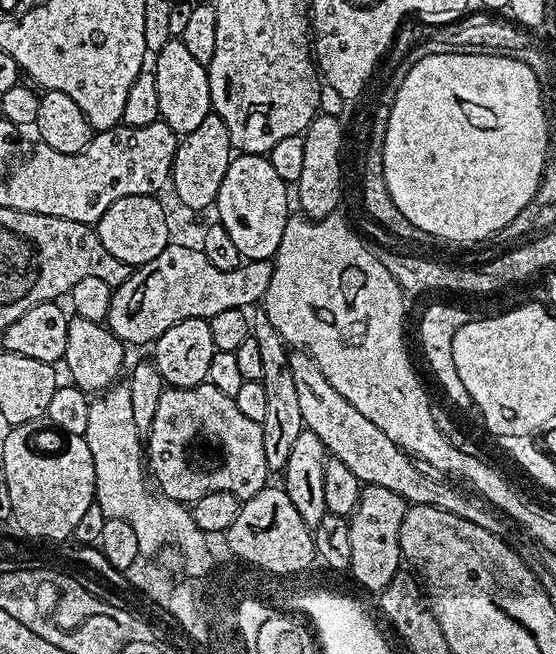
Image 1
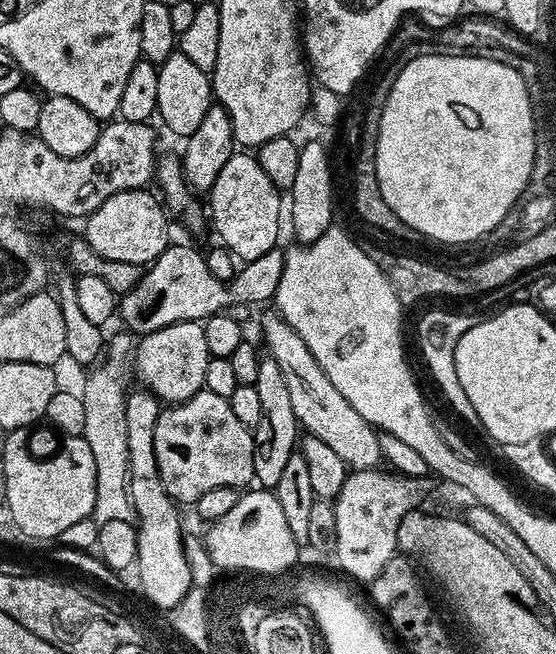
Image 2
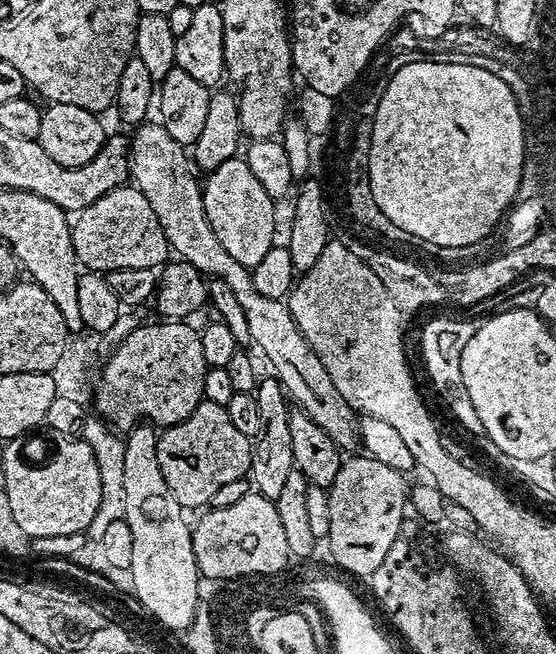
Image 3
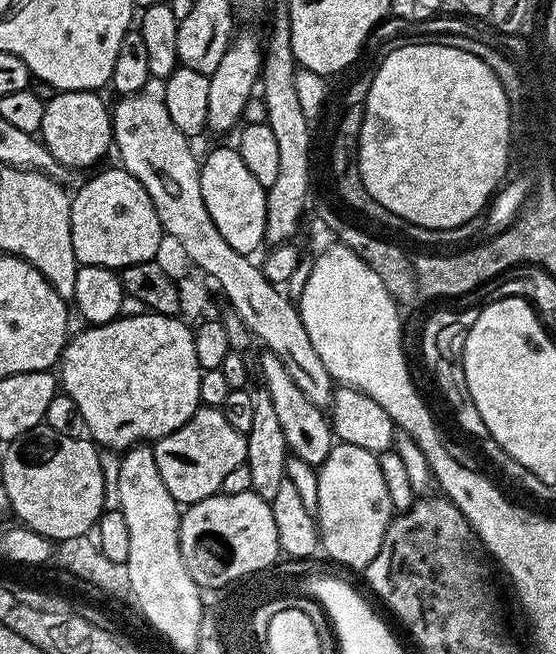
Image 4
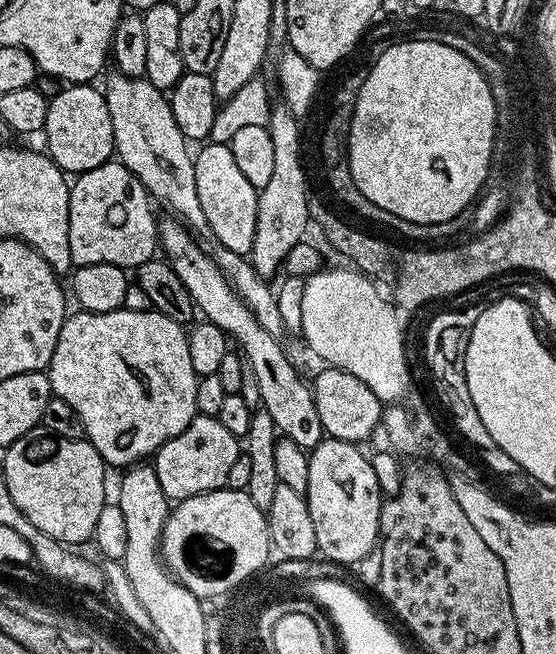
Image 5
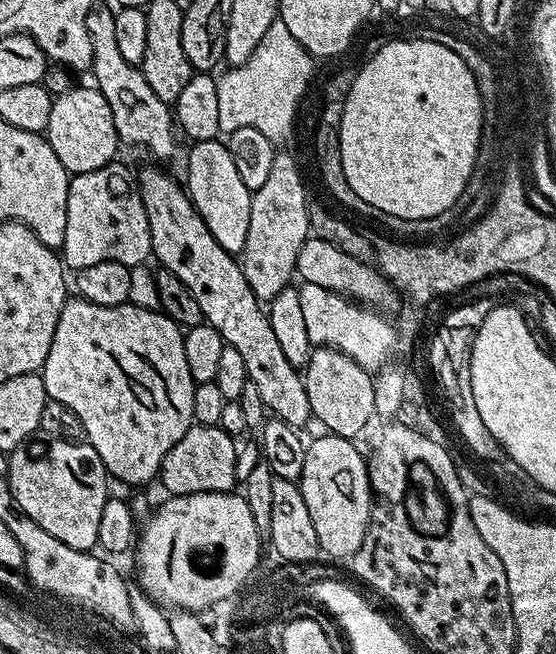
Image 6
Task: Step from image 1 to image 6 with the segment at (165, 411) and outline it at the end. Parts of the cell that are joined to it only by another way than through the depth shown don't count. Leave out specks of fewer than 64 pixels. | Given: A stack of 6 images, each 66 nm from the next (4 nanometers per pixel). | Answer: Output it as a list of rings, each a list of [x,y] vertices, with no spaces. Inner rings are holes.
[[[196,424],[188,428],[182,438],[166,454],[166,458],[160,467],[158,477],[159,483],[164,483],[165,493],[173,496],[189,496],[199,492],[232,492],[235,484],[238,484],[238,472],[236,476],[236,444],[233,437],[228,436],[218,426],[206,426],[205,424]]]

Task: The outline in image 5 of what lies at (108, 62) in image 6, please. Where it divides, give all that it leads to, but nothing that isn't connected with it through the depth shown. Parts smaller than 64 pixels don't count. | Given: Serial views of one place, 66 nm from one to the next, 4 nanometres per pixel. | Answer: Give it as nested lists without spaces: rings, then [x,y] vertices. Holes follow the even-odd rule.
[[[113,74],[108,85],[102,88],[106,106],[110,110],[110,126],[114,126],[114,152],[119,163],[125,164],[142,182],[153,201],[165,204],[173,217],[187,224],[201,241],[207,242],[206,248],[214,263],[223,270],[232,284],[232,289],[240,295],[240,301],[254,314],[262,330],[270,330],[277,338],[285,335],[282,314],[278,310],[273,285],[268,285],[265,277],[255,272],[252,263],[234,250],[226,250],[218,241],[212,239],[212,231],[202,214],[202,202],[198,202],[198,186],[194,182],[194,156],[188,148],[178,122],[174,122],[169,97],[161,89],[154,87],[146,78]]]

